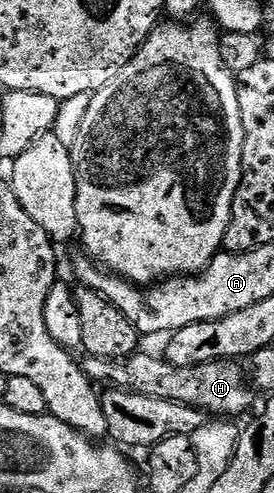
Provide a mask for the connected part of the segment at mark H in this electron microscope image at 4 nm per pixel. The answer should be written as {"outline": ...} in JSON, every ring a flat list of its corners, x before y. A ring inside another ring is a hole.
{"outline":[[138,351,129,357,113,359,88,356,82,362,81,366,91,381,97,385,121,387,128,391,135,391,139,395,188,404,190,407,205,411,209,415,214,415,215,413,217,415,214,416,217,417,235,419,237,418,235,416,245,414,252,407,254,393,254,390,248,383,244,368,242,371,239,365,240,364,234,360,223,360,221,362,209,362,205,365,177,366,169,362,165,357,159,356,159,358,157,358,149,353,145,353,145,351]]}

